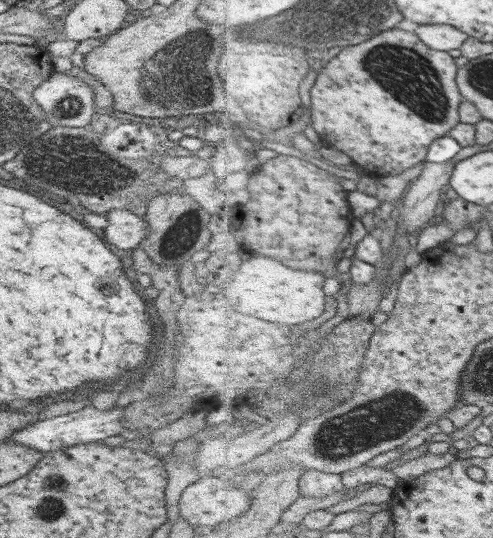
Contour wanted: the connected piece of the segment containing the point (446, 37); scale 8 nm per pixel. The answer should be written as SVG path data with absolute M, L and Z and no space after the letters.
M420 25L414 30L420 41L428 44L432 49L438 51L452 51L452 49L460 49L464 45L464 41L468 39L466 33L462 33L456 27L450 25Z

